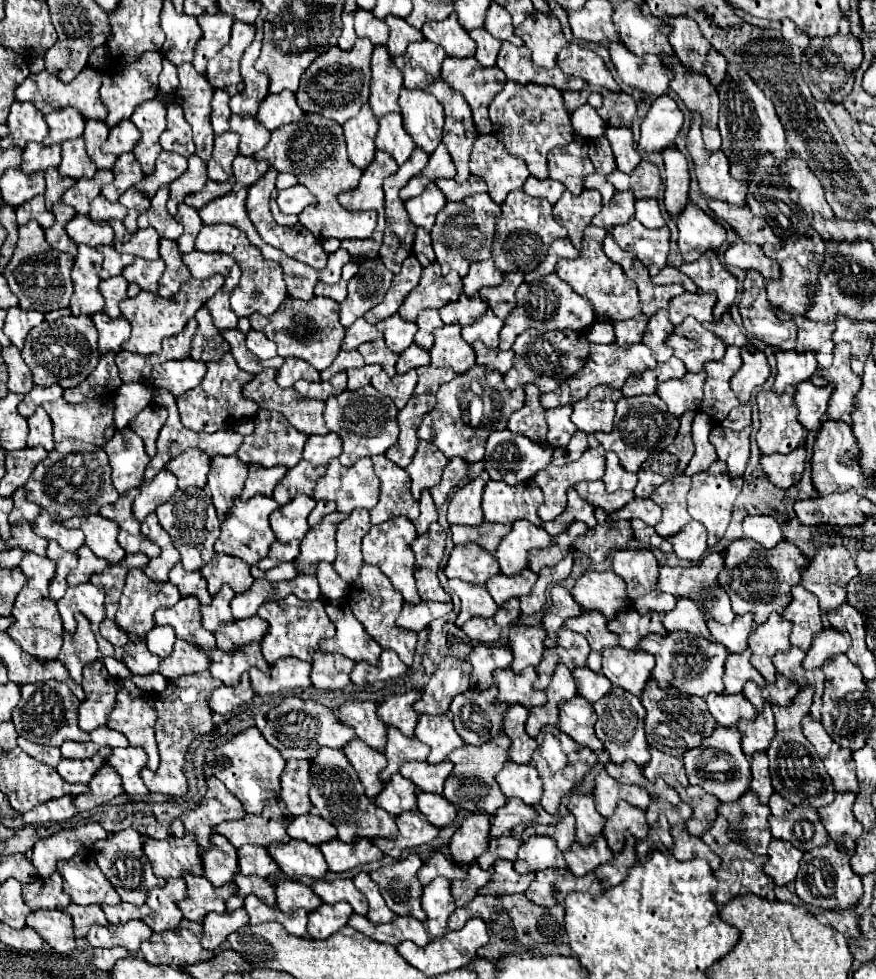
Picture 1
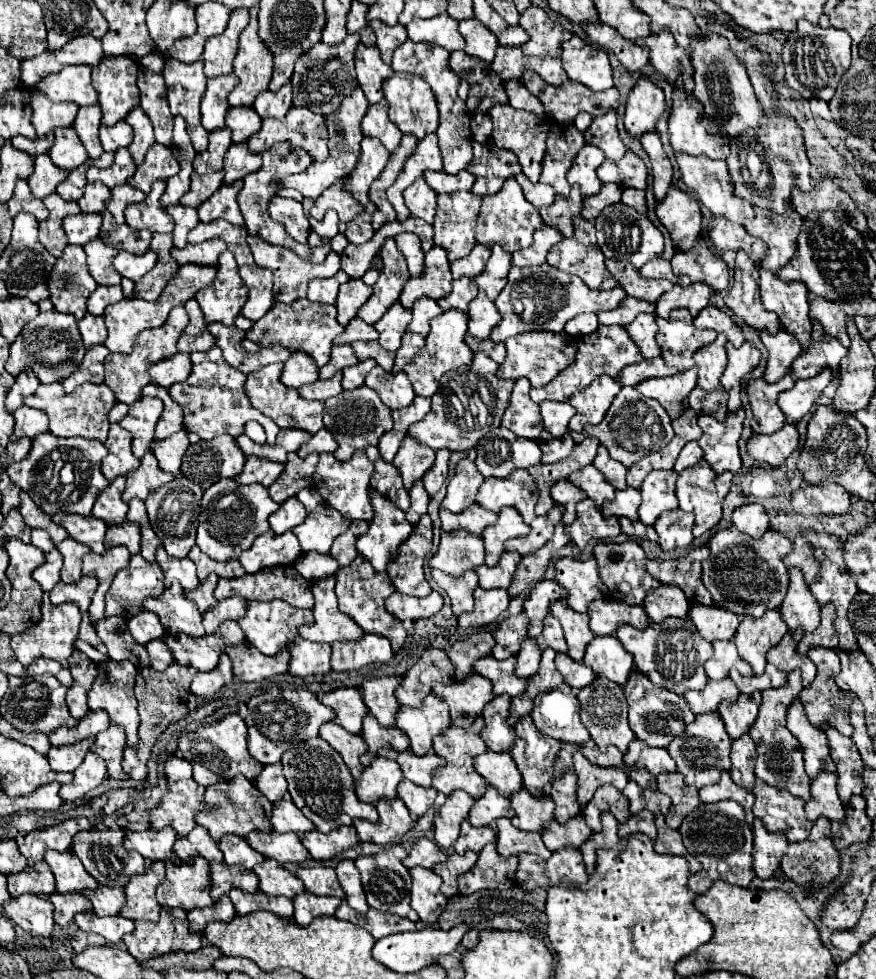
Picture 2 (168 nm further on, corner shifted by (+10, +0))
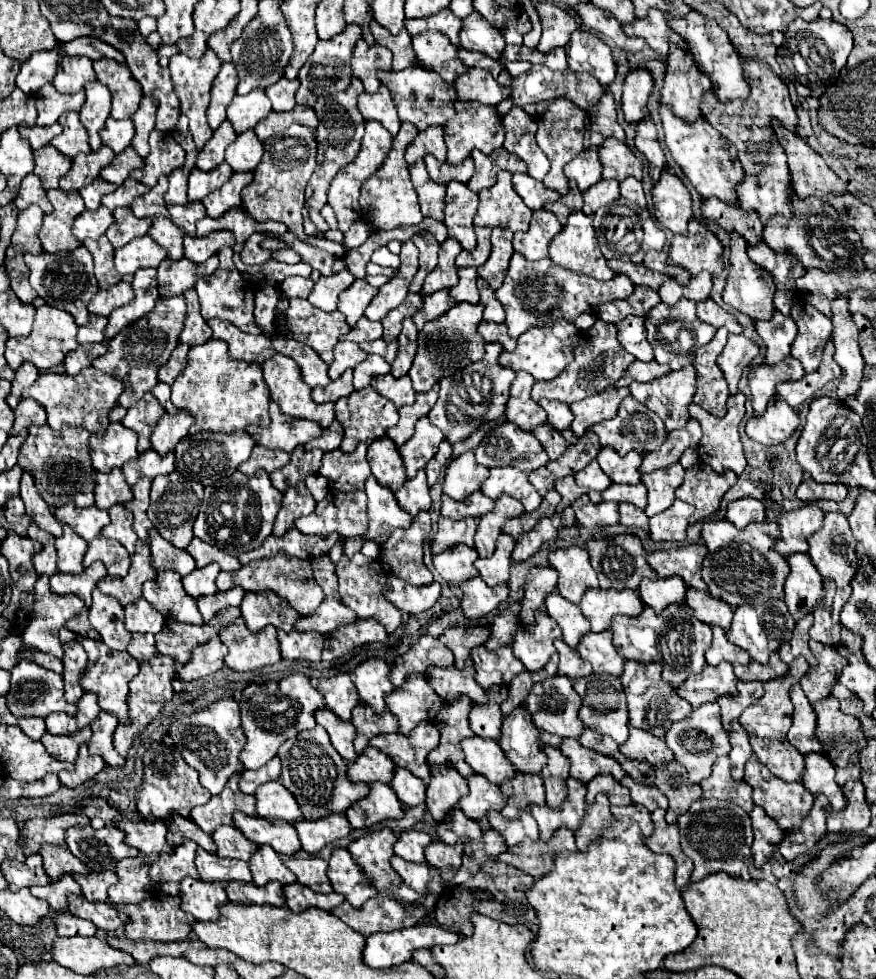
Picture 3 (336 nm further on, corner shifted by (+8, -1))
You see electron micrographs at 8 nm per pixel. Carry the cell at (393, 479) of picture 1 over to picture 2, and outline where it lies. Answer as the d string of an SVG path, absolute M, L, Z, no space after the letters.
M368 445L368 447L366 447L366 455L368 455L370 461L374 463L374 475L372 475L372 479L370 479L372 489L376 489L378 493L384 493L384 495L386 495L390 501L394 501L402 511L406 511L408 505L410 505L410 499L408 499L408 491L406 491L404 485L402 485L400 471L398 471L392 463L386 463L386 461L380 457L378 447Z

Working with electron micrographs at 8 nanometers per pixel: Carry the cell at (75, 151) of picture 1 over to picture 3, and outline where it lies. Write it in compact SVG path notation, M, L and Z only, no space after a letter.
M68 112L64 114L58 124L62 124L62 134L56 136L50 144L60 152L64 154L66 158L74 158L78 154L88 154L90 152L90 146L88 146L88 134L86 134L86 128L80 124L78 120L78 114L76 112Z

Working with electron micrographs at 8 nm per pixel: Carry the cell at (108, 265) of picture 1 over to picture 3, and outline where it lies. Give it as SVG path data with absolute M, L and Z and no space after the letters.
M100 236L98 240L86 240L82 244L94 258L94 274L98 278L100 288L108 290L118 284L122 280L122 274L118 274L114 268L114 246L108 242L108 238Z

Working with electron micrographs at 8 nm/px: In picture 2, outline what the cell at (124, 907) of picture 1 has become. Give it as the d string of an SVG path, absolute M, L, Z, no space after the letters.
M100 885L98 889L88 889L88 893L84 893L94 907L94 913L104 917L104 915L116 915L120 911L120 907L126 903L124 899L124 889L122 887L106 887Z

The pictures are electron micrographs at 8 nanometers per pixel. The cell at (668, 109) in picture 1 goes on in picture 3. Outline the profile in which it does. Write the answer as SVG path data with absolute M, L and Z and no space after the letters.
M636 68L626 76L622 94L622 112L628 124L646 118L646 102L654 90L654 80L646 68Z

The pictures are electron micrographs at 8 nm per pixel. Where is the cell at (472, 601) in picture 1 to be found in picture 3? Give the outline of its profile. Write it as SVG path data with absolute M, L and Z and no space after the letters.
M454 546L452 550L434 556L434 568L448 582L452 592L460 594L460 584L466 582L466 578L474 578L478 574L478 570L474 568L476 558L478 552L474 552L472 548Z

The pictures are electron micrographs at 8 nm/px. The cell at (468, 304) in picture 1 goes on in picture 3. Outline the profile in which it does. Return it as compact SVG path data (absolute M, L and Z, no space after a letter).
M460 268L458 276L460 276L460 282L454 288L450 288L450 296L456 302L478 304L480 292L478 292L478 286L476 286L476 270L474 268Z

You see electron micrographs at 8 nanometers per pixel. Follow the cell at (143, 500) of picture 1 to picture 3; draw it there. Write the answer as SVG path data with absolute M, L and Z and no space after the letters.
M152 448L140 454L136 460L130 460L122 466L122 472L126 476L126 482L134 486L138 478L150 478L154 480L156 476L166 476L174 472L174 454L168 452L166 456L160 456Z

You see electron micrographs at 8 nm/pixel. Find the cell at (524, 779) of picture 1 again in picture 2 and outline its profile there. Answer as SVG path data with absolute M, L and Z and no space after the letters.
M486 751L474 759L476 771L488 781L488 785L496 787L500 793L510 797L516 789L522 787L520 771L516 769L510 753L494 753Z

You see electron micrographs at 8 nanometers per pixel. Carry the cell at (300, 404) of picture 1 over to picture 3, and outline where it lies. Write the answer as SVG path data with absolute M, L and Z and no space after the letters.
M274 354L270 360L266 360L262 364L264 370L264 380L268 384L270 390L270 400L276 402L282 410L282 414L292 416L292 418L306 418L306 420L314 420L318 422L322 428L330 426L330 422L334 420L334 404L316 404L310 396L310 386L302 380L300 376L300 368L294 360L282 356L282 354Z

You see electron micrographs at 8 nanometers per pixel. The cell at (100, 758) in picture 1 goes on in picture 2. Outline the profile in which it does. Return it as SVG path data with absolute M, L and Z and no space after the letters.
M86 739L86 741L78 741L78 743L72 743L72 745L62 745L62 747L50 747L48 751L48 761L52 765L54 771L74 771L84 755L90 751L90 745L92 745L94 739Z

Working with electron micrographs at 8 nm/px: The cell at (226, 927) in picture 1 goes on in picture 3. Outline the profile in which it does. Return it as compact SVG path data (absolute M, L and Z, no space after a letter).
M194 878L182 880L182 904L180 908L192 914L196 920L218 920L220 906L226 904L226 890L222 882L202 882Z

